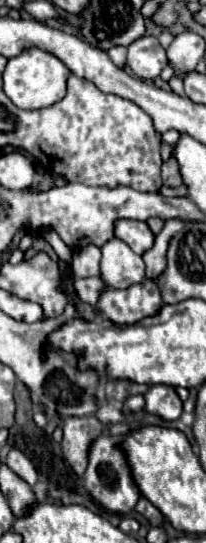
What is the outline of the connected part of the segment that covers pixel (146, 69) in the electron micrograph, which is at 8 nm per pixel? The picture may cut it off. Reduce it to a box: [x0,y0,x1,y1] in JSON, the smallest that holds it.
[127,36,167,80]

